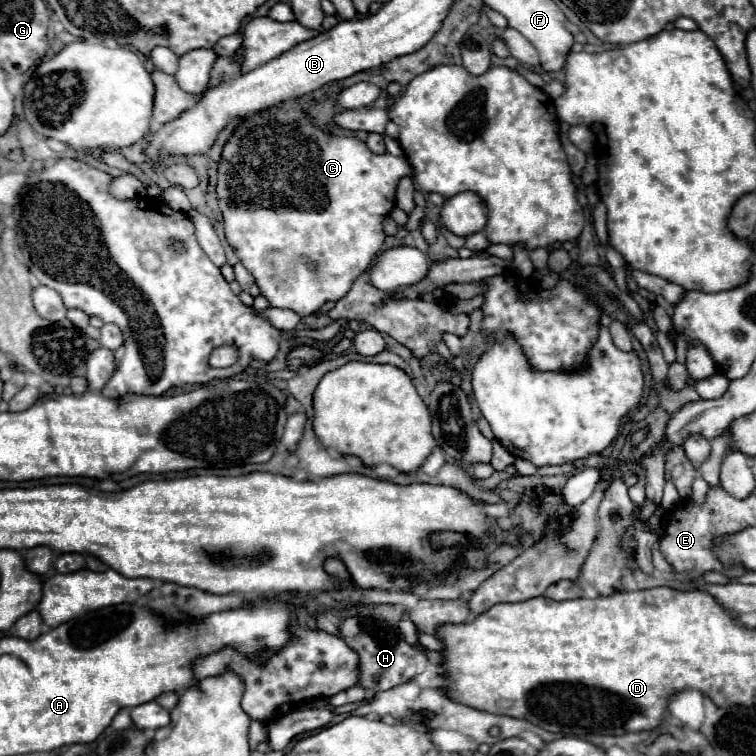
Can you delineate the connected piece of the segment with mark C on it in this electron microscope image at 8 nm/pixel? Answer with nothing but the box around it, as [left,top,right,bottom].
[217,102,413,316]

